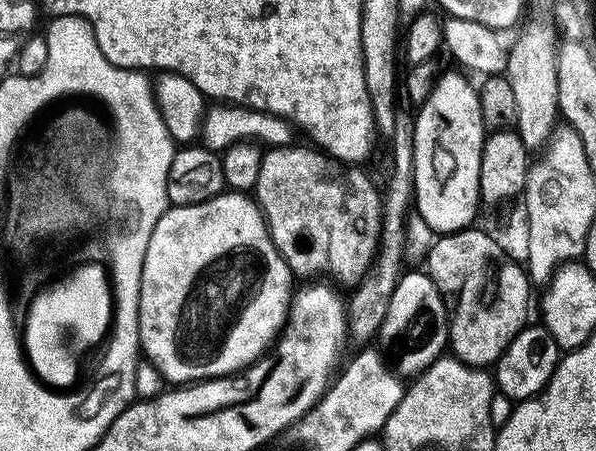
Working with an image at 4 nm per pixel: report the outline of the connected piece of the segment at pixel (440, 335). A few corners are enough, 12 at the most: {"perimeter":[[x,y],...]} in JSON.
{"perimeter":[[407,272],[393,288],[379,329],[393,345],[418,318],[423,333],[393,362],[414,379],[444,357],[447,306],[426,272]]}

